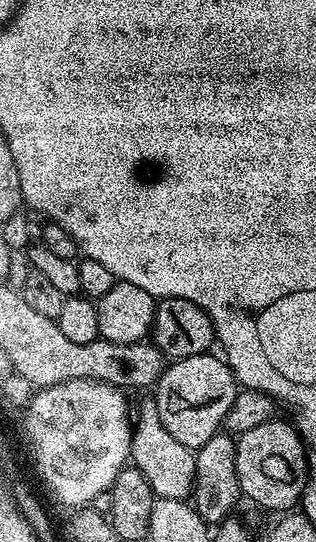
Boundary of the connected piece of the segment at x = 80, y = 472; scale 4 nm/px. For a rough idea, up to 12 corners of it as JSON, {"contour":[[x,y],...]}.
{"contour":[[117,386],[36,389],[25,432],[47,490],[90,507],[131,457]]}

